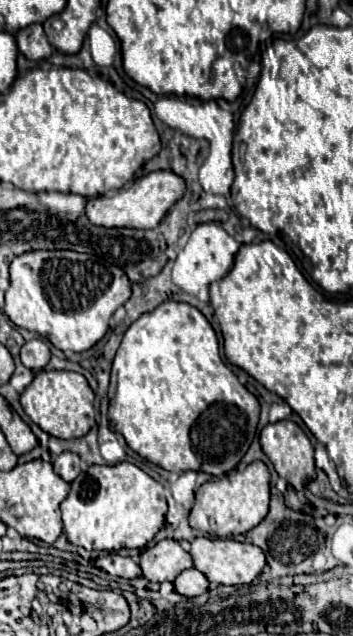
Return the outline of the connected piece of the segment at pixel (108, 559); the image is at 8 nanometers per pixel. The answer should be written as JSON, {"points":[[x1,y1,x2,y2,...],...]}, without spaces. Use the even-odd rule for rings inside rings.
{"points":[[110,553,106,557,100,557,98,559,98,565,114,575,114,577,124,577,124,579,132,579,132,577,140,577,142,575,142,569,136,561,132,561,130,557,122,557,122,555,116,555,116,553]]}

